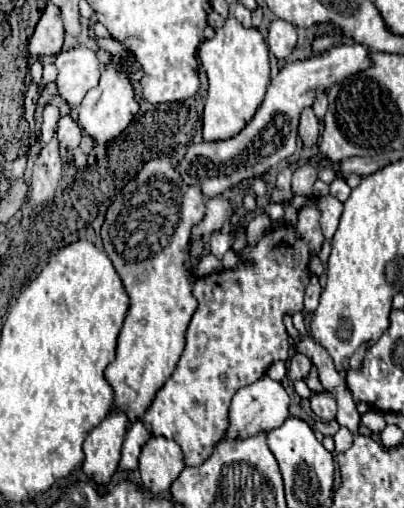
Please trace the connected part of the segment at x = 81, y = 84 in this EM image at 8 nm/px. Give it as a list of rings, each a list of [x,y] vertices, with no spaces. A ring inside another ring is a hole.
[[[77,46],[69,52],[59,52],[55,56],[55,66],[59,70],[55,80],[59,94],[73,108],[77,108],[87,92],[99,84],[99,60],[89,48]]]

